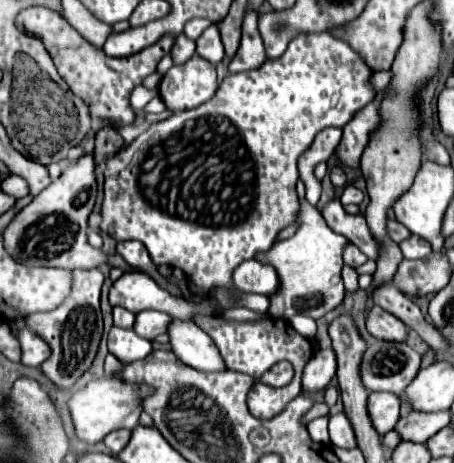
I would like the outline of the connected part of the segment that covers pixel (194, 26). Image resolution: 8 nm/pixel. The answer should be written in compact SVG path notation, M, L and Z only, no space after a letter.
M194 18L194 20L190 20L186 26L184 26L184 34L188 36L188 38L192 38L192 40L196 40L206 28L210 26L210 22L208 20L200 20L200 18Z

